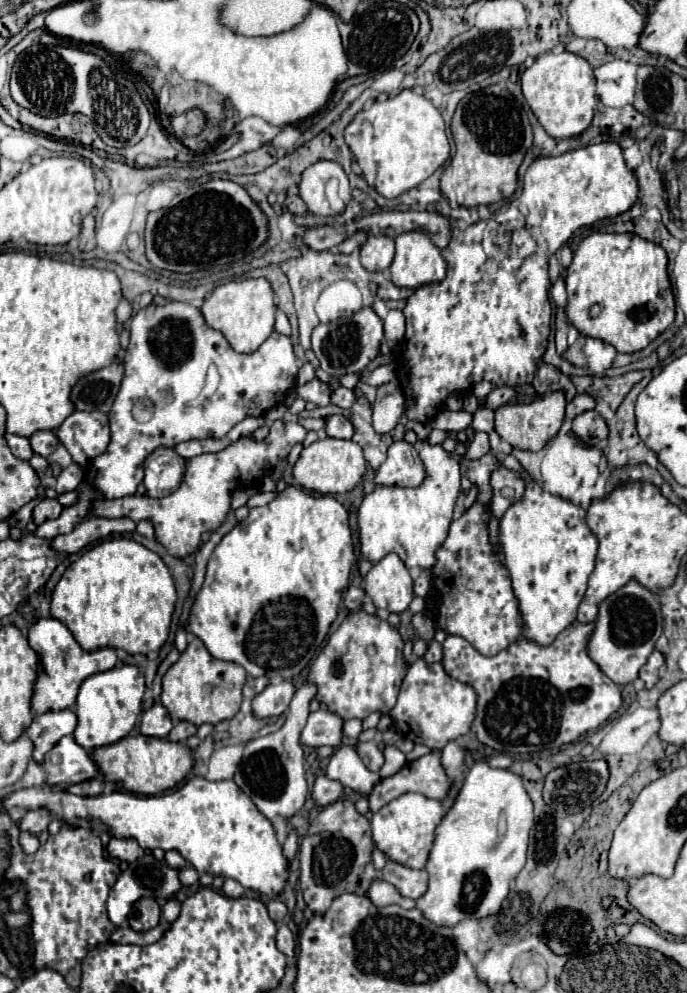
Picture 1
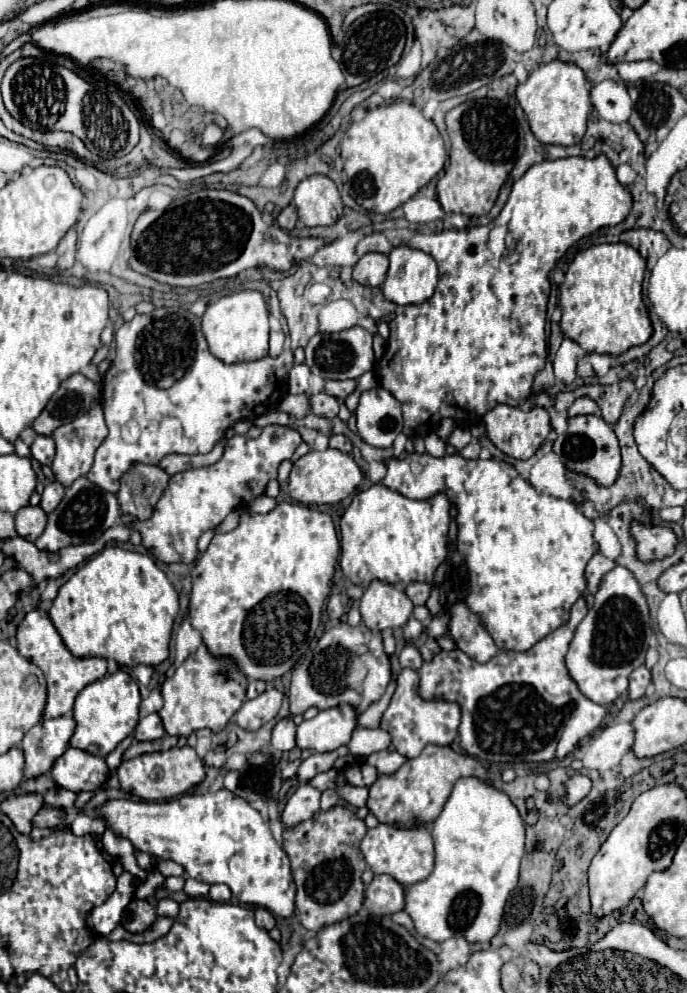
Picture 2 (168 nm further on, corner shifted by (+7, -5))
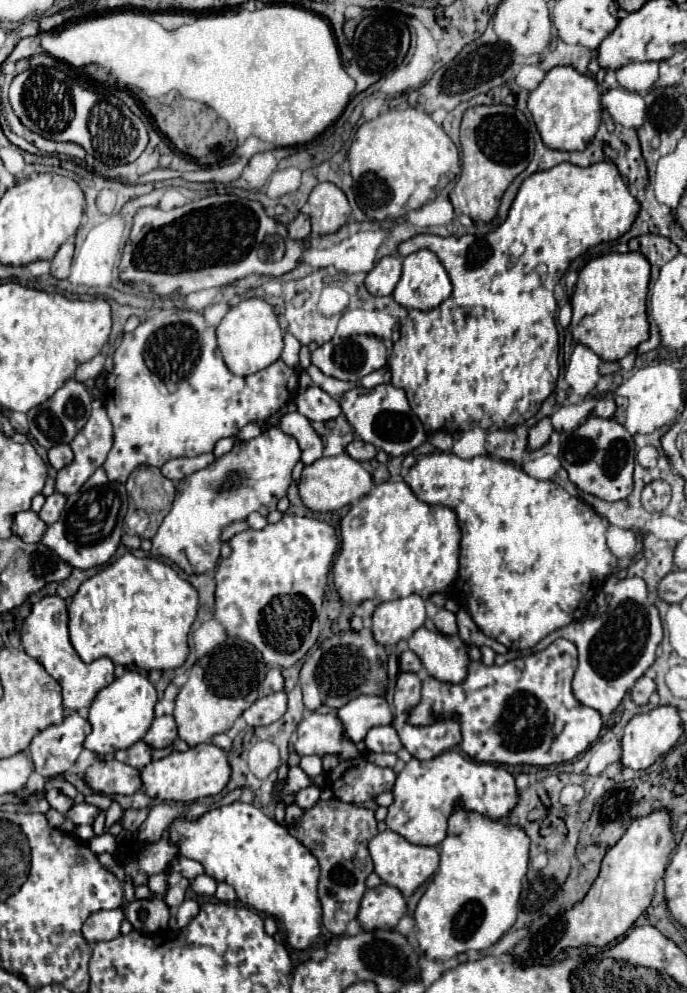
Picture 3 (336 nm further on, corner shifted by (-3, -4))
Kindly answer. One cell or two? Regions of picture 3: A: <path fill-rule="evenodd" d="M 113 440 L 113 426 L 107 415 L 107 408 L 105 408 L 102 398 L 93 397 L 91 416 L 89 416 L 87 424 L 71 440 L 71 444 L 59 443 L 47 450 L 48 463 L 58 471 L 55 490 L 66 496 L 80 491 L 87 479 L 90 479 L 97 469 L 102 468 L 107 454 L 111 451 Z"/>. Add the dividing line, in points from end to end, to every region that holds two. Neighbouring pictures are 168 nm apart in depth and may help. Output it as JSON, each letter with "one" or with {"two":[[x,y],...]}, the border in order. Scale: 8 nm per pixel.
{"A":{"two":[[70,444],[73,453],[71,459],[58,472]]}}

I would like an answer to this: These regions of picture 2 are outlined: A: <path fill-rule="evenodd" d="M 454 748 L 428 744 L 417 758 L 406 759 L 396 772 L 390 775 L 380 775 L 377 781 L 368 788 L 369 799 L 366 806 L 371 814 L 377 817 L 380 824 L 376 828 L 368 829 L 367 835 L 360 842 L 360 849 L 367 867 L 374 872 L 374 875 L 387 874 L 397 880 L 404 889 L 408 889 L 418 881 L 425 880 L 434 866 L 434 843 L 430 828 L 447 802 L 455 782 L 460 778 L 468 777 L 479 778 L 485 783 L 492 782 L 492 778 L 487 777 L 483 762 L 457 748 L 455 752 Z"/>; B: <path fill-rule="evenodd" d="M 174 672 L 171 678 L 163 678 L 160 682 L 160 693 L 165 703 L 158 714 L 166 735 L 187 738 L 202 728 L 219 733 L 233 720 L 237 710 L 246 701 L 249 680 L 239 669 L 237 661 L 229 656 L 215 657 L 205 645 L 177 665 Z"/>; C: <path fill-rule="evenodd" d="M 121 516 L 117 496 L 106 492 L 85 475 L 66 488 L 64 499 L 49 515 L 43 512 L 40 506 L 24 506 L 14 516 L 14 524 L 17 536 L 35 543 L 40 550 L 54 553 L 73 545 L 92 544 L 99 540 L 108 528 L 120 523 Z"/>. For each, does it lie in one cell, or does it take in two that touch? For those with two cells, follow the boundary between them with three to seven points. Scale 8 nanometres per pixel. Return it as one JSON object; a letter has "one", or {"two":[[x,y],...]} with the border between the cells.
{"A":{"two":[[380,823],[400,827],[424,824],[429,828]]},"B":"one","C":{"two":[[47,515],[44,528],[35,542]]}}

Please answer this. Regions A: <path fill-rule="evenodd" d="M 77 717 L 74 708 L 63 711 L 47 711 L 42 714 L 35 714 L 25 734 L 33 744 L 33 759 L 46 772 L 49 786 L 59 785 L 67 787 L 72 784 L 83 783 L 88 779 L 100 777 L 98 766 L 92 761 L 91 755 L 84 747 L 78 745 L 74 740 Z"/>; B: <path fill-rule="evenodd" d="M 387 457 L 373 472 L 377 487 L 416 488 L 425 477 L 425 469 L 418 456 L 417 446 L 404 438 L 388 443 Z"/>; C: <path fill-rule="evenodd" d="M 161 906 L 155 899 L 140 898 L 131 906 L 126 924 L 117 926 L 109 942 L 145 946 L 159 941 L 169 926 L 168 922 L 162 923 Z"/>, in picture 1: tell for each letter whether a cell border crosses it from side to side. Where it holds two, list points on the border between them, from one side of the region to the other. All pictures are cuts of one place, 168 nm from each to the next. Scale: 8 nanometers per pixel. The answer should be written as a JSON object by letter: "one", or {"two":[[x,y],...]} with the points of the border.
{"A":{"two":[[72,734],[66,734],[43,756],[41,762]]},"B":"one","C":{"two":[[161,923],[141,931],[134,930],[128,924],[125,924]]}}

